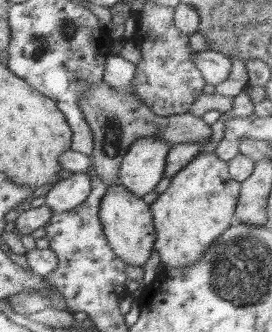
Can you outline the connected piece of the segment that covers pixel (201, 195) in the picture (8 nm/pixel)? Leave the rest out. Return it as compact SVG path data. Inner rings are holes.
M200 151L187 166L180 168L168 187L149 205L155 230L152 248L157 251L160 262L165 267L186 267L226 228L237 224L234 212L239 189L240 182L229 176L227 164L213 153Z

